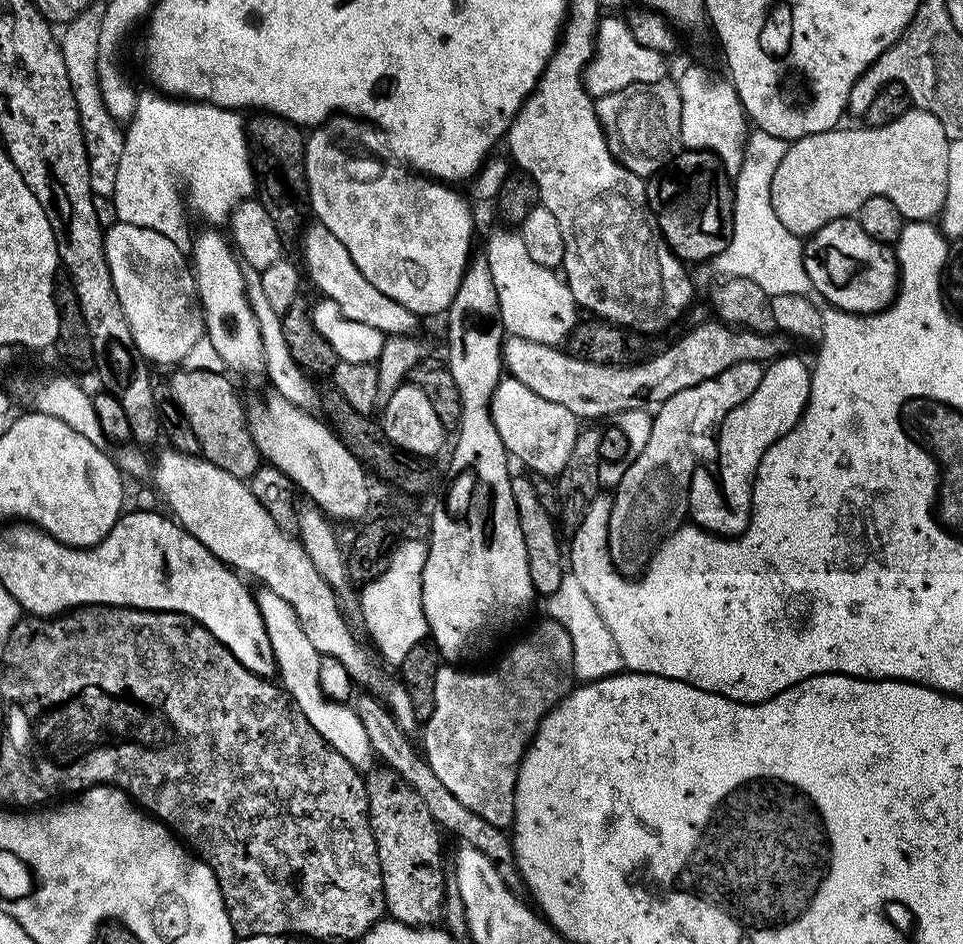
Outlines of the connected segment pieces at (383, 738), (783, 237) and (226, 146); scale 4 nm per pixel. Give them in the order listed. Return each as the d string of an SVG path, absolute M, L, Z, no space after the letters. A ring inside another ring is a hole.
M369 726L366 730L366 738L370 738L370 746L373 753L377 757L380 756L385 765L391 768L393 772L399 774L400 779L420 795L422 802L426 802L426 810L430 810L432 817L435 818L441 829L453 832L467 847L477 848L482 854L486 854L486 858L490 858L490 862L498 870L498 874L502 877L508 887L516 890L521 887L522 881L520 872L516 869L516 855L512 849L511 835L505 829L498 826L490 826L490 822L486 822L486 818L478 818L478 814L474 814L474 810L466 810L466 806L462 806L462 802L458 802L458 798L454 798L454 794L450 794L450 790L446 790L446 786L442 786L442 782L438 782L438 774L434 774L434 770L430 770L427 760L423 755L412 746L412 738L409 733L403 732L401 728L389 726L389 728L375 728Z
M759 130L749 131L742 166L734 178L730 246L714 261L714 267L720 272L725 272L725 277L759 283L769 298L778 294L808 296L813 291L810 278L806 274L801 237L786 230L786 226L778 222L778 214L774 214L774 206L770 202L772 175L778 162L782 162L788 146L789 141L774 138L774 134Z
M152 92L139 93L136 114L127 123L124 149L121 161L118 162L117 182L111 199L116 207L119 223L158 230L158 234L188 250L192 247L193 237L188 236L188 224L184 221L180 180L188 184L188 196L192 199L193 206L212 223L209 225L220 226L223 220L225 223L237 204L253 195L258 184L254 175L254 160L250 155L250 137L246 131L245 117L239 111L203 102L185 102L180 98L169 98Z

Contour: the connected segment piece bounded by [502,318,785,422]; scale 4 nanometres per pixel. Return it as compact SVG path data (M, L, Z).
M716 318L689 329L653 360L644 358L635 364L596 364L587 358L567 356L560 352L564 350L551 344L508 336L502 349L502 364L507 375L522 382L522 386L530 386L542 398L566 406L581 421L596 422L599 416L662 405L674 394L698 386L698 382L714 378L722 370L730 370L730 366L751 360L771 362L785 351L783 335L751 332L749 328L738 328Z

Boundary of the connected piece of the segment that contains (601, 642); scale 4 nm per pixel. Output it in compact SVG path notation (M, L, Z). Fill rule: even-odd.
M565 574L562 582L558 582L558 590L554 590L547 598L547 615L557 620L570 634L570 646L574 646L574 658L572 659L572 671L575 679L580 682L589 680L601 680L607 676L615 676L624 668L622 658L618 654L618 646L614 646L614 634L606 630L606 622L602 622L602 614L594 610L594 602L582 590L578 578Z

